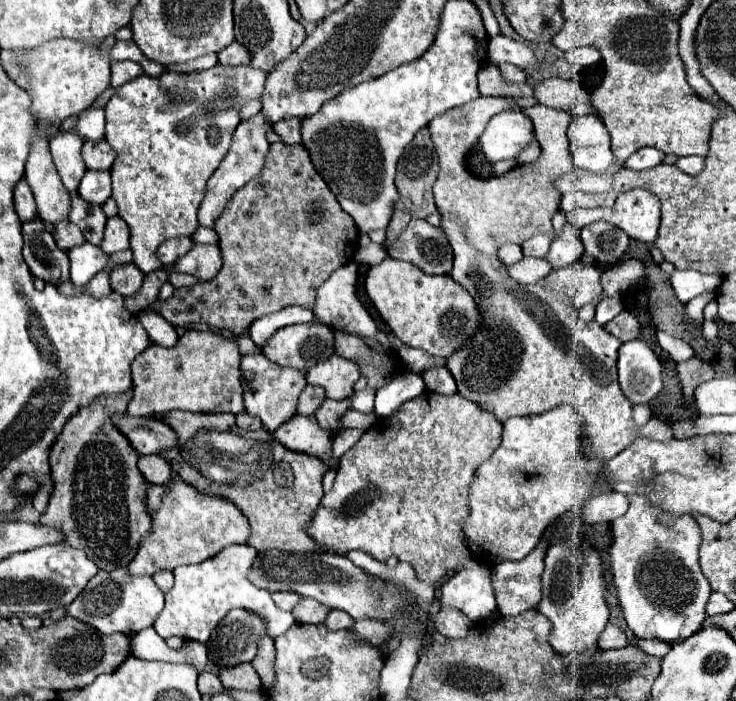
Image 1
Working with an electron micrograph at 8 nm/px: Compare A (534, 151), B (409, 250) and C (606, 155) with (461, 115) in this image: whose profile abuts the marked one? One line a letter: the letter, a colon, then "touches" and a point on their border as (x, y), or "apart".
A: touches (538, 156)
B: touches (449, 246)
C: touches (568, 142)

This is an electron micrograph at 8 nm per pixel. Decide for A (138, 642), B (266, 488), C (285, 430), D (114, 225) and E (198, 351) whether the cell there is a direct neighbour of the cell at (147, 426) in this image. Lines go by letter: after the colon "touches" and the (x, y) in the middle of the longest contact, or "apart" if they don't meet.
A: apart
B: touches (175, 434)
C: apart
D: apart
E: touches (142, 416)

